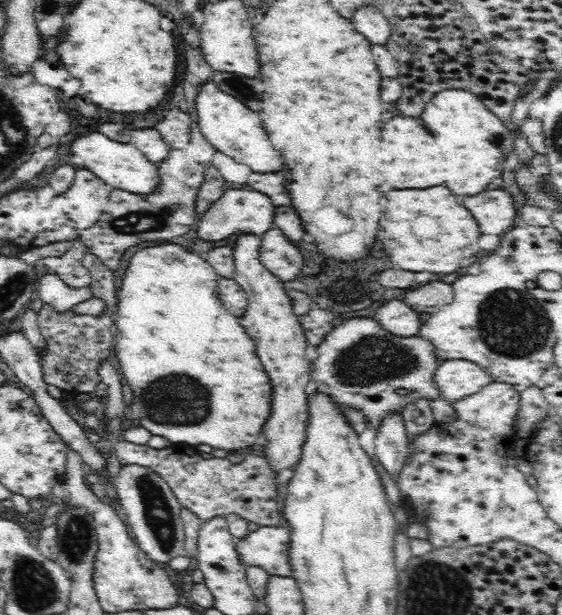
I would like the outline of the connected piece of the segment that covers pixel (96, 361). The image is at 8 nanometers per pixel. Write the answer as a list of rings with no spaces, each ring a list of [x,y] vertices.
[[[103,295],[101,302],[103,308],[97,314],[53,314],[45,307],[36,314],[37,324],[48,346],[48,353],[42,360],[42,378],[47,384],[55,385],[69,393],[85,393],[93,391],[102,381],[98,370],[105,361],[110,360],[115,296]]]

